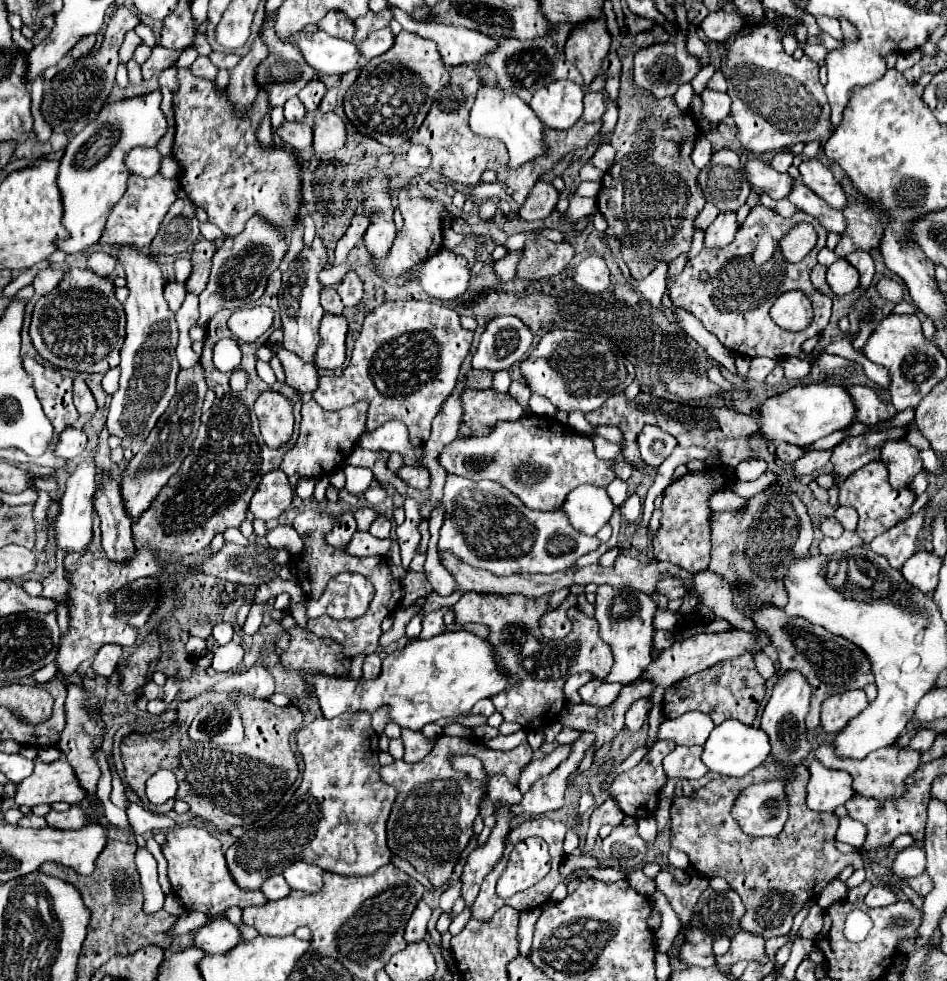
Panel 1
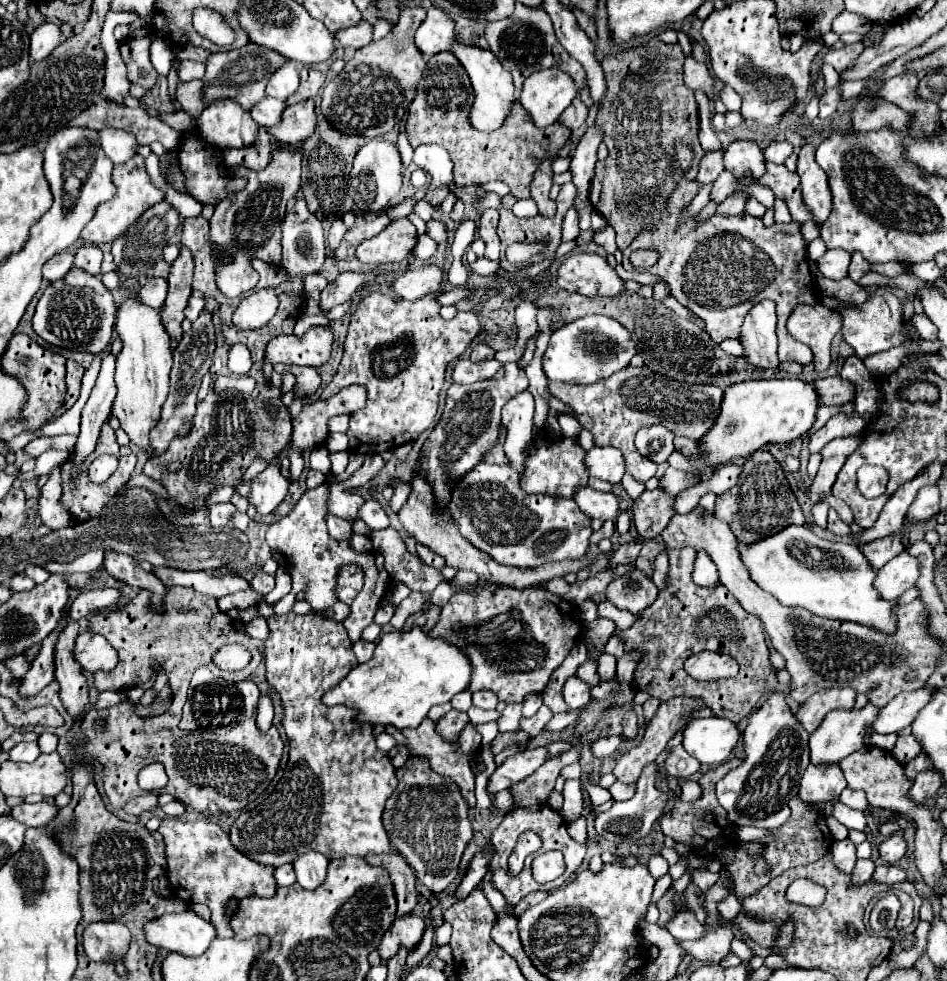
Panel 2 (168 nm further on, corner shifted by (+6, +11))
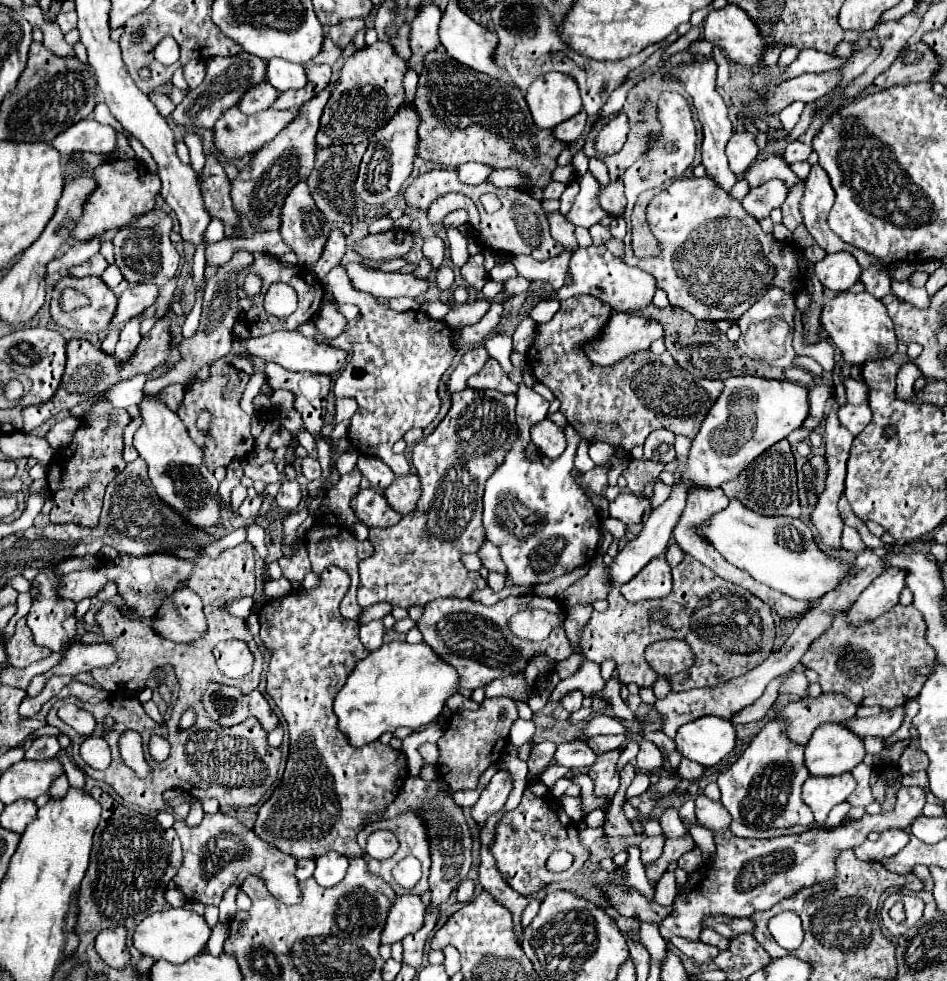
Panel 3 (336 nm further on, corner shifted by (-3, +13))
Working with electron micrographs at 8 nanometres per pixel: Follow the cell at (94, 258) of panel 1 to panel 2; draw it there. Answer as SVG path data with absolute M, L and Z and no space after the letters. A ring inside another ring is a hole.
M83 244L75 252L75 266L87 270L89 274L99 274L103 262L103 250L95 244Z

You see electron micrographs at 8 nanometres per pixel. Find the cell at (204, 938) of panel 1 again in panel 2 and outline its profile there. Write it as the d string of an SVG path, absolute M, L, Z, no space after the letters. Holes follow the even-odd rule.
M191 910L151 920L145 924L145 932L147 942L185 956L201 956L217 938L215 926Z

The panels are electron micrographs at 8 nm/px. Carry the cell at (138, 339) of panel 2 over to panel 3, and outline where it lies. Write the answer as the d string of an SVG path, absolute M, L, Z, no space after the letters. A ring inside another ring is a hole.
M144 396L142 418L144 424L134 434L134 448L138 456L148 464L148 478L156 488L158 498L176 510L190 526L208 530L220 520L220 496L218 496L218 480L202 462L202 448L192 442L182 420L176 412L158 404L154 396Z

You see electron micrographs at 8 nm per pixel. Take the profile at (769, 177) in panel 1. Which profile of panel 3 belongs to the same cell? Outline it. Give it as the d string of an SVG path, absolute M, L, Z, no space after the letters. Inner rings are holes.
M734 132L726 144L728 164L730 164L732 172L738 176L754 162L756 154L758 154L756 136L750 132Z

